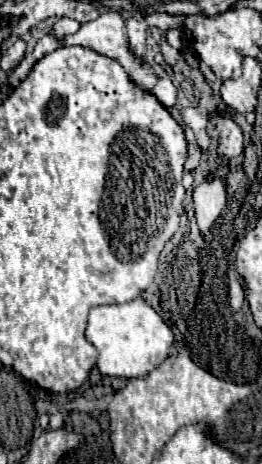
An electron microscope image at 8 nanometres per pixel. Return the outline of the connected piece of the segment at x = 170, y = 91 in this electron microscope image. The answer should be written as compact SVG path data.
M156 84L152 88L152 94L166 106L166 108L174 108L178 104L178 90L174 84Z

